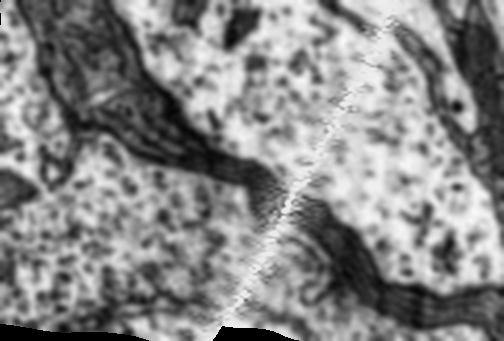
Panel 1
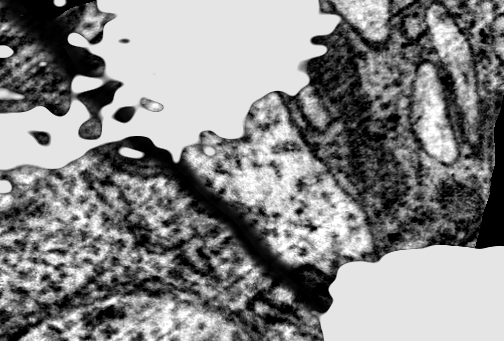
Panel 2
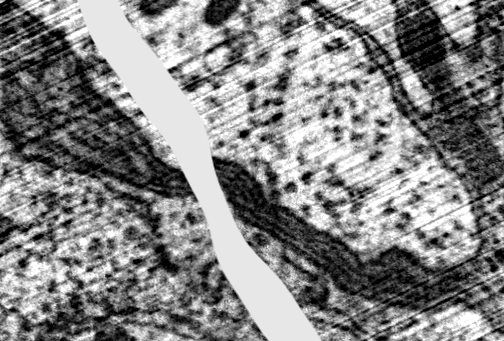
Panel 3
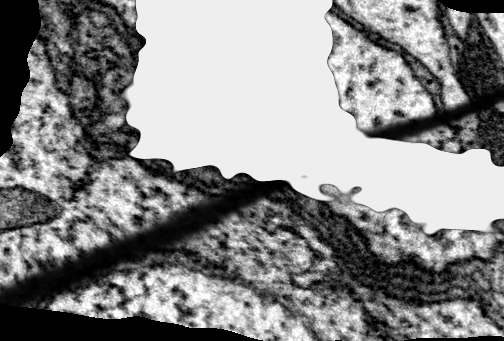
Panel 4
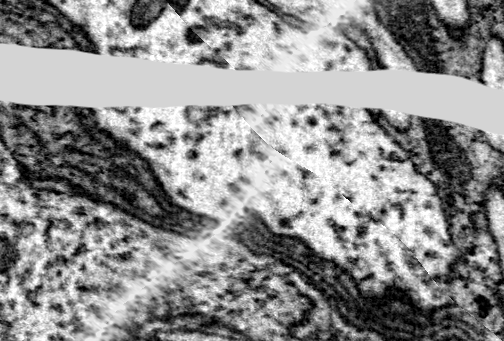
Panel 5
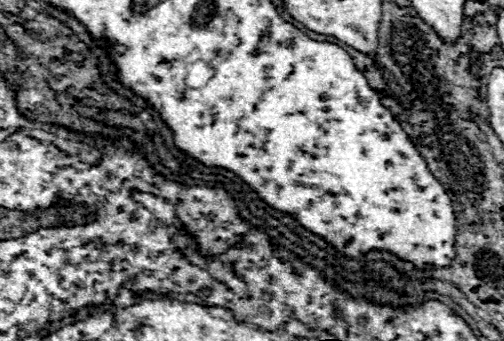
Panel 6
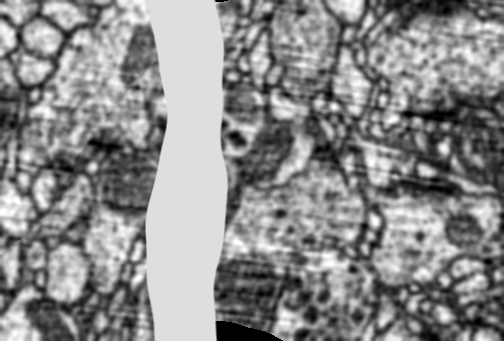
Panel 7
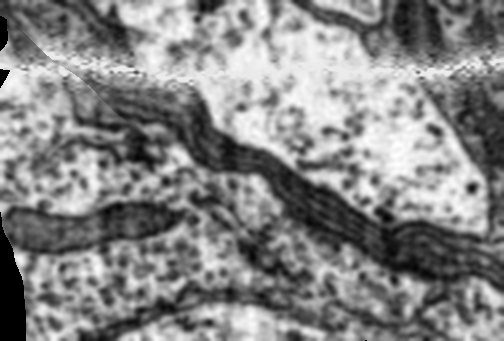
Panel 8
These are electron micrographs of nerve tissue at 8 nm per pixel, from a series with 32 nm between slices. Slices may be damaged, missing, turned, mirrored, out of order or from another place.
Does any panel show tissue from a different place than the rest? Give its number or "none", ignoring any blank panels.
7

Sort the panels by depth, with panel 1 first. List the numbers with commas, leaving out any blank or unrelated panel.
1, 4, 5, 3, 2, 6, 8

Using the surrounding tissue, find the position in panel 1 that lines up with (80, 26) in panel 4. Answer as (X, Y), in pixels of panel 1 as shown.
(69, 4)

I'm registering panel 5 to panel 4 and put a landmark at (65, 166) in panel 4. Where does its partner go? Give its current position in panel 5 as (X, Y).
(9, 204)

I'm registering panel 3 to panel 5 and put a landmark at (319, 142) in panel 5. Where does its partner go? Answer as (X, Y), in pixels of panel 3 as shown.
(343, 133)

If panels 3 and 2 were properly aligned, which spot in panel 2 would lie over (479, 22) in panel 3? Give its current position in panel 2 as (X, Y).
(394, 21)

